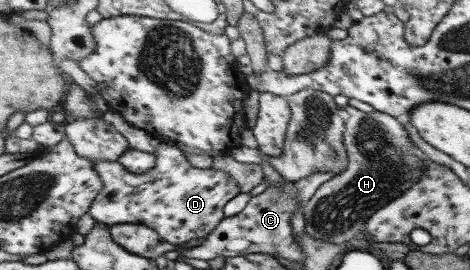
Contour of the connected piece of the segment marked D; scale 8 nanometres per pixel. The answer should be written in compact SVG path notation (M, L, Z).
M160 143L155 166L144 173L129 172L119 161L102 160L94 167L104 180L104 190L96 196L89 214L96 222L110 225L145 224L170 244L180 245L206 239L225 220L223 209L242 188L228 173L212 166L194 168L174 144Z

